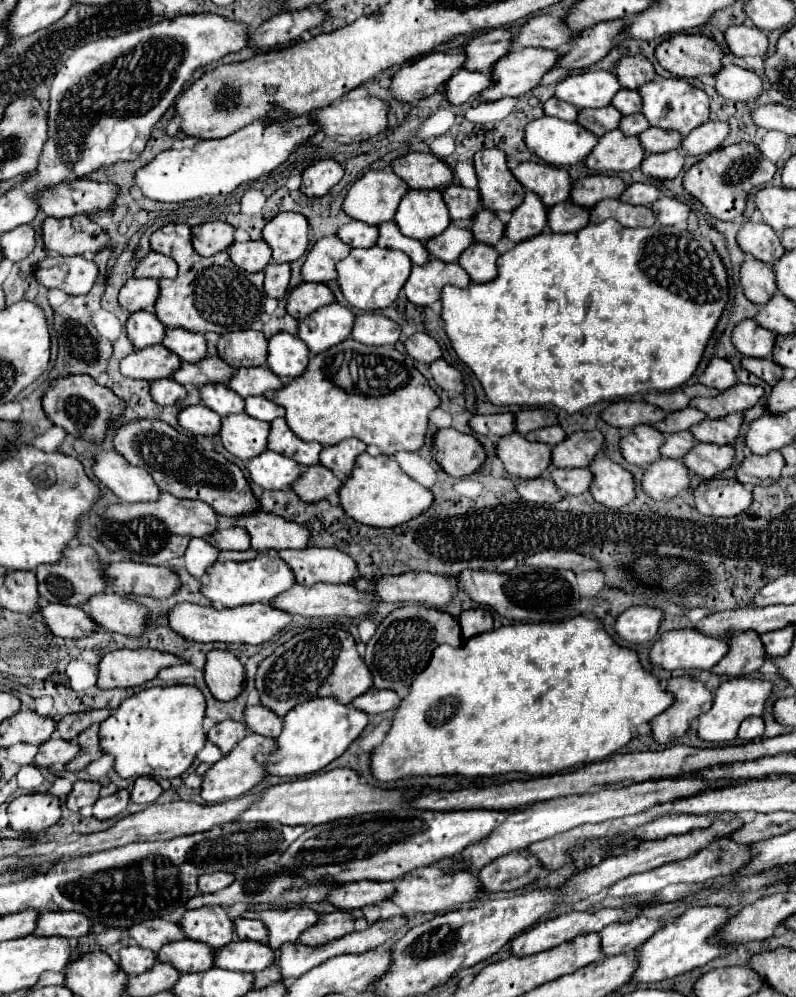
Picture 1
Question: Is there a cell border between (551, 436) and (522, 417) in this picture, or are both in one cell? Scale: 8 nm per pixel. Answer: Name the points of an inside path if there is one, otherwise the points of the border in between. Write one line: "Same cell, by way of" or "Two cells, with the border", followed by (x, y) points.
Two cells, with the border (525, 436), (528, 433), (531, 433), (532, 431), (559, 424)

